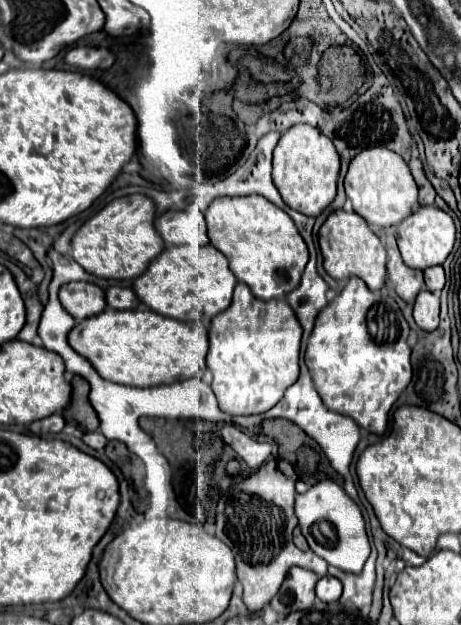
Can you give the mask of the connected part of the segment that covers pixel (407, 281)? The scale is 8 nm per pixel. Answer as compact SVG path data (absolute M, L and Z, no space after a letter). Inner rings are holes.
M394 235L386 237L386 251L388 251L388 279L394 283L394 291L406 301L414 303L418 291L424 287L422 271L420 269L410 269L402 263L402 257L396 247Z

